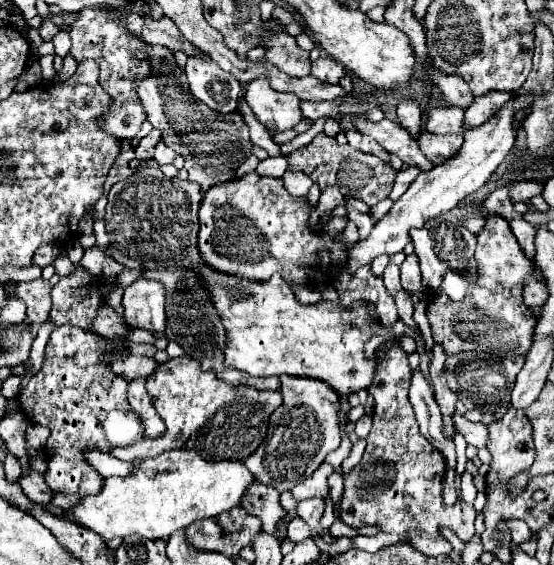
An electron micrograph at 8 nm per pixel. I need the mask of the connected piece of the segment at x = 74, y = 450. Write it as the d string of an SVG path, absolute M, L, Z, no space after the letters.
M65 325L51 333L45 349L43 369L33 375L25 391L17 397L25 417L51 429L45 445L47 471L45 481L53 493L95 495L103 487L103 477L85 461L87 449L109 453L115 447L127 447L143 439L143 423L127 403L127 381L111 373L111 367L99 363L105 349L119 347L125 341L105 341L97 333Z

